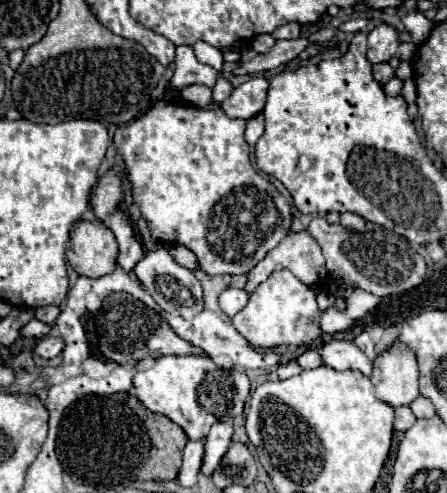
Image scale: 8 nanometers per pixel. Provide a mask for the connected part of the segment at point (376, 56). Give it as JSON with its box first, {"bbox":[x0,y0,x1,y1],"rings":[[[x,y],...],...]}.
{"bbox":[367,24,399,64],"rings":[[[379,24],[369,32],[369,42],[367,42],[367,60],[371,64],[381,64],[389,62],[395,56],[395,50],[399,46],[397,32],[387,26]]]}

